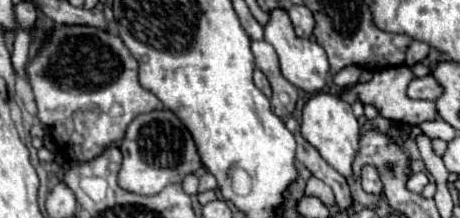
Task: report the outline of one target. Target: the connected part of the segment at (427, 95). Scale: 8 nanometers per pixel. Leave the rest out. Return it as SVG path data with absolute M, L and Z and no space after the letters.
M427 75L427 77L415 77L409 87L407 87L407 95L411 99L429 99L429 101L435 101L439 95L441 95L441 85L437 85L437 81Z

